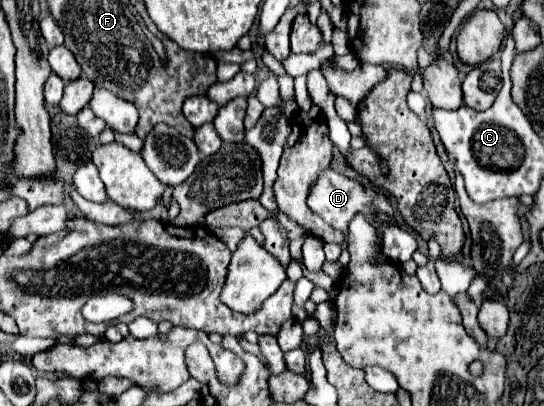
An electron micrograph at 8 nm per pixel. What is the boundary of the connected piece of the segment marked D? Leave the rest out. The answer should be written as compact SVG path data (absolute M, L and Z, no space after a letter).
M331 168L323 170L317 180L311 184L311 190L309 190L309 196L307 196L307 206L319 214L327 224L331 224L333 228L337 230L347 230L347 224L351 220L351 216L355 216L355 212L363 212L365 216L371 216L373 210L381 210L381 212L387 212L389 216L393 216L393 208L391 204L387 202L385 196L373 192L371 188L365 188L361 182L357 180L351 180L343 174L337 174L333 172Z

